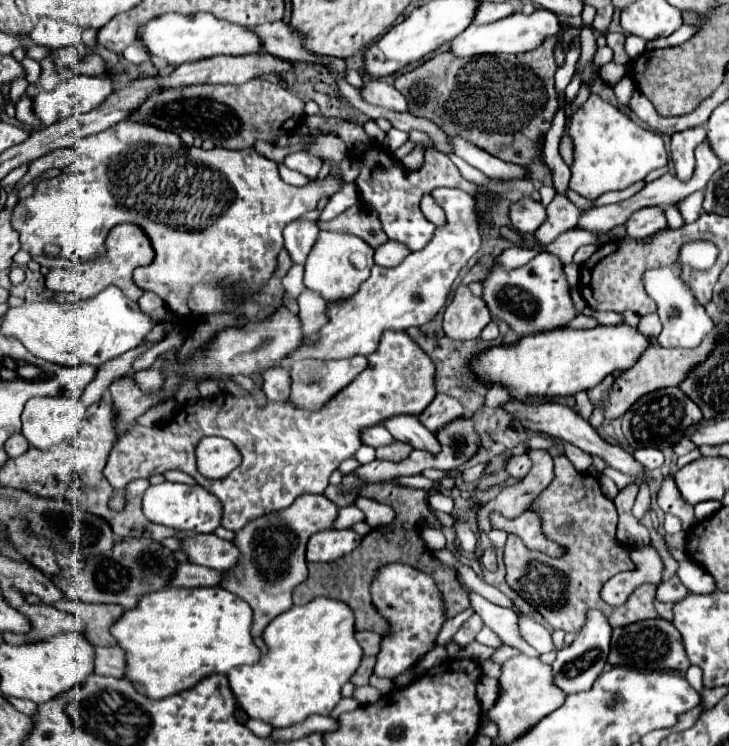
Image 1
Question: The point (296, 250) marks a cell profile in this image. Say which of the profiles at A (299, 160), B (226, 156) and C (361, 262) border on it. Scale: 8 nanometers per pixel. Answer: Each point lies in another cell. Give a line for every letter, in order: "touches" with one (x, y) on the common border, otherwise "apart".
A: apart
B: touches (284, 228)
C: touches (311, 247)

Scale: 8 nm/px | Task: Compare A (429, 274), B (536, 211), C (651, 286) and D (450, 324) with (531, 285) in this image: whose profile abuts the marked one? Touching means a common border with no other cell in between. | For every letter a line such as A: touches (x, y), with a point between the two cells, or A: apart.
A: apart
B: apart
C: apart
D: touches (486, 304)

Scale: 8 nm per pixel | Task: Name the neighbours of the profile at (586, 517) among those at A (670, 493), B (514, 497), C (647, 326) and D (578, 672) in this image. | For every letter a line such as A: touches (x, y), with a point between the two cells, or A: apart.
A: apart
B: touches (548, 484)
C: apart
D: touches (599, 612)

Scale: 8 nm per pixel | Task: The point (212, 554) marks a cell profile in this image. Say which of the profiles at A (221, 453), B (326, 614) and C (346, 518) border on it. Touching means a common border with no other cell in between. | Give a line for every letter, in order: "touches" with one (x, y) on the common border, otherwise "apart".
A: apart
B: apart
C: apart

